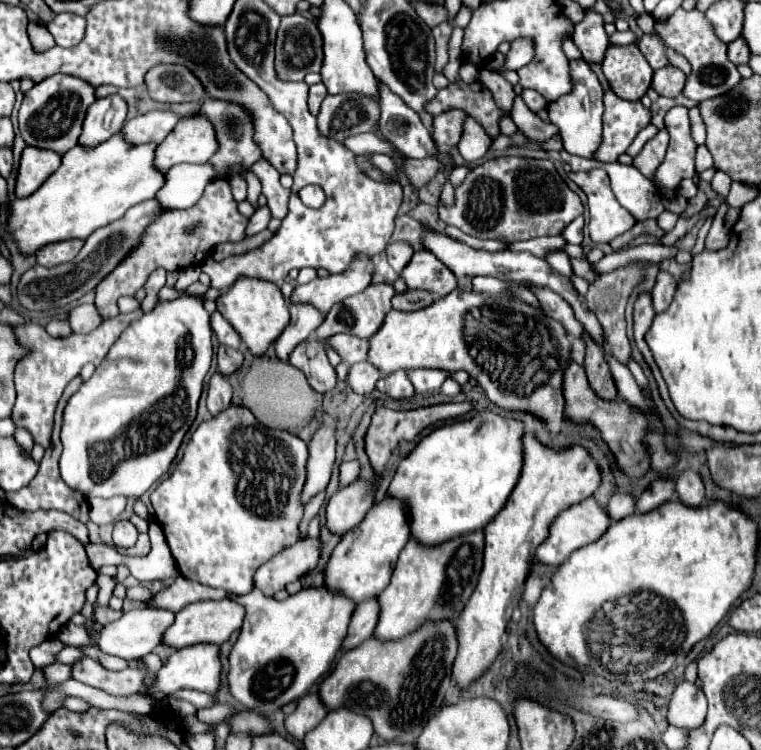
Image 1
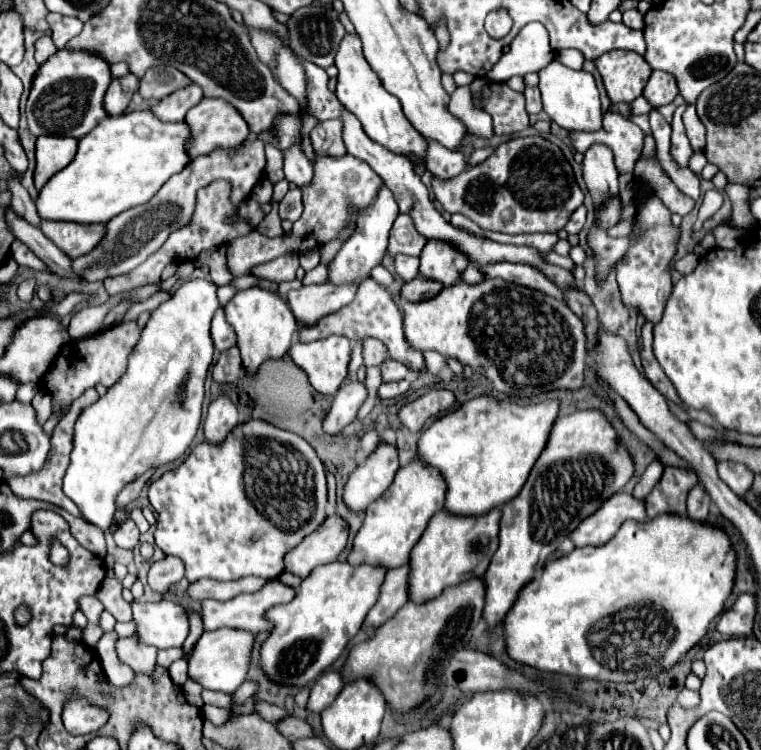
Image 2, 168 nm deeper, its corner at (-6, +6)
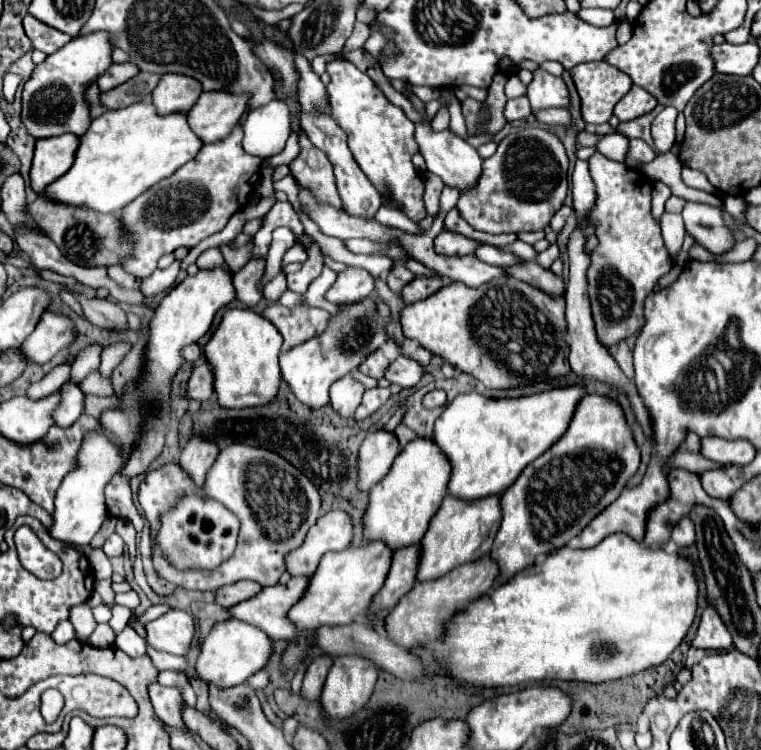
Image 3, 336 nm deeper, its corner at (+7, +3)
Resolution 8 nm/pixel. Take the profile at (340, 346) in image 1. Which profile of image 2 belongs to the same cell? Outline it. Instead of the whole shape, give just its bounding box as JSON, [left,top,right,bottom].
[362,338,386,366]

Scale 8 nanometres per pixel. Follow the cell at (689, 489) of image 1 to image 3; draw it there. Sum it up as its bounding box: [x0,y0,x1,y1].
[673,517,695,547]

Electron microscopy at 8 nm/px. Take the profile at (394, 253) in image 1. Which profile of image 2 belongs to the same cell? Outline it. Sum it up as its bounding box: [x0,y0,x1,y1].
[396,254,418,282]

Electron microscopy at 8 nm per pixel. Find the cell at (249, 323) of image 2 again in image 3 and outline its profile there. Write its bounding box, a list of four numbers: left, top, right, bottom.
[203,309,283,409]

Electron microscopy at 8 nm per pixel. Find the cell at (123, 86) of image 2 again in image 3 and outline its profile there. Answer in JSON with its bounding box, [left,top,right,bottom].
[97,61,139,91]

